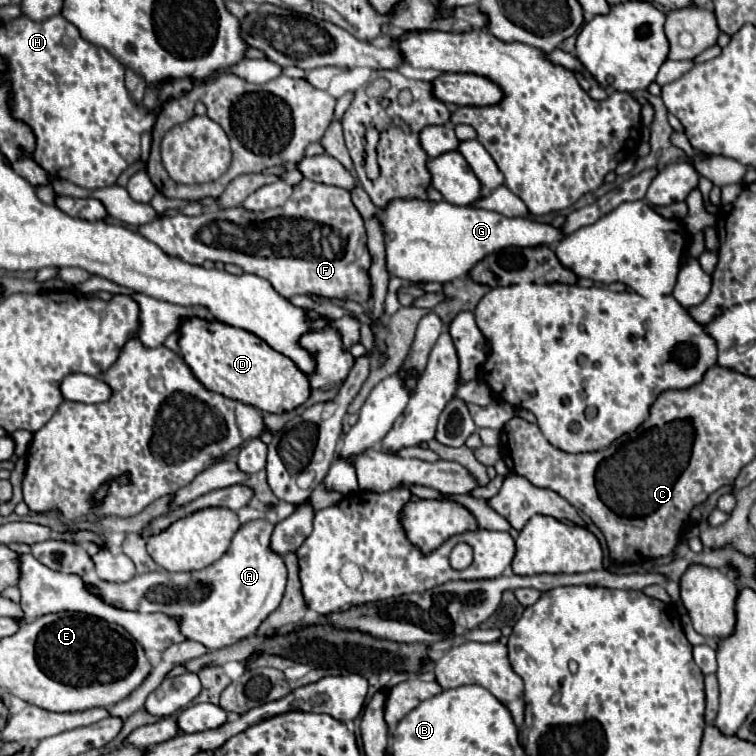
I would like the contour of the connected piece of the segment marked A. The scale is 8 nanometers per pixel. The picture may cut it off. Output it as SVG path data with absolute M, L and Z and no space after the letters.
M267 518L249 520L243 524L229 550L203 570L191 572L165 572L153 570L137 574L125 584L113 584L99 580L93 584L93 592L101 594L107 604L135 612L161 612L179 622L179 630L185 638L201 642L209 650L225 648L241 638L251 636L259 624L279 606L285 592L287 568L283 556L271 548L273 524Z

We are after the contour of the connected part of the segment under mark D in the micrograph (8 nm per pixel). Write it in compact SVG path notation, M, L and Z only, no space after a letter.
M183 320L179 326L179 350L189 364L191 372L197 380L211 392L219 392L227 398L239 400L243 404L251 404L269 414L283 414L301 406L309 394L311 384L305 372L293 364L287 356L275 352L253 336L251 332L233 328L223 322L209 320Z

